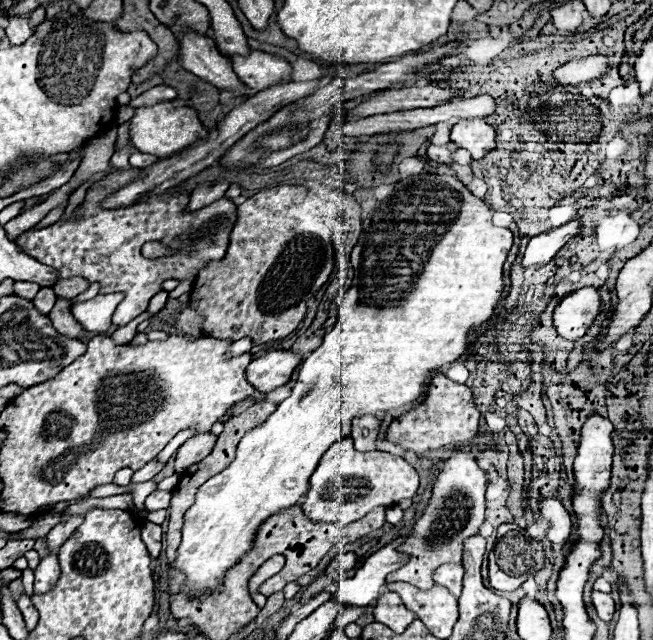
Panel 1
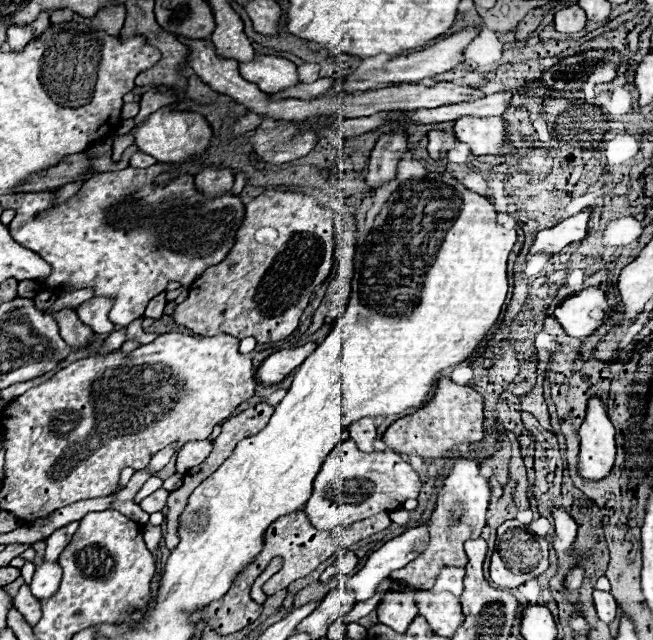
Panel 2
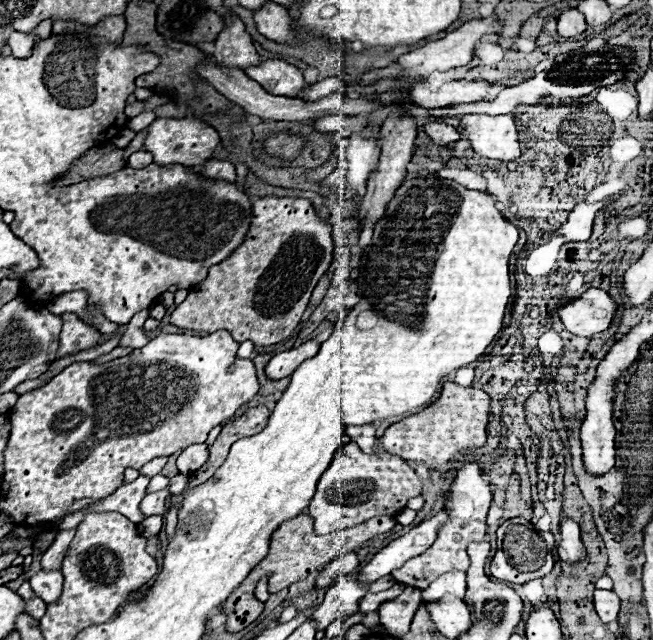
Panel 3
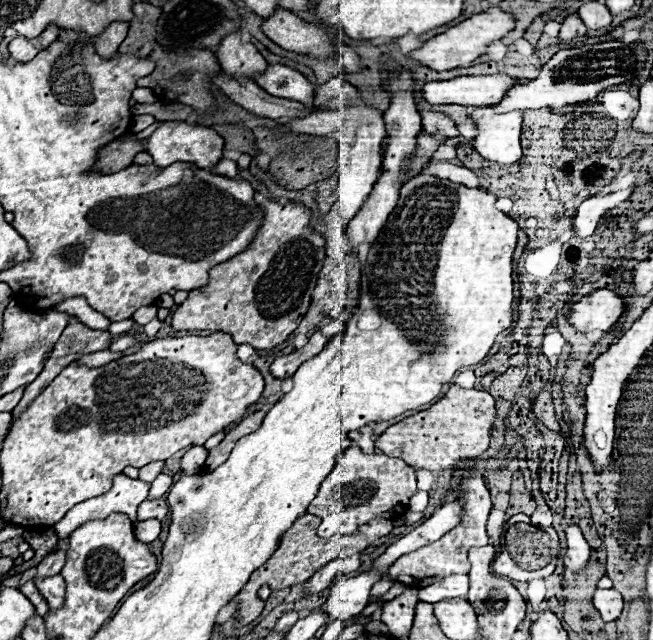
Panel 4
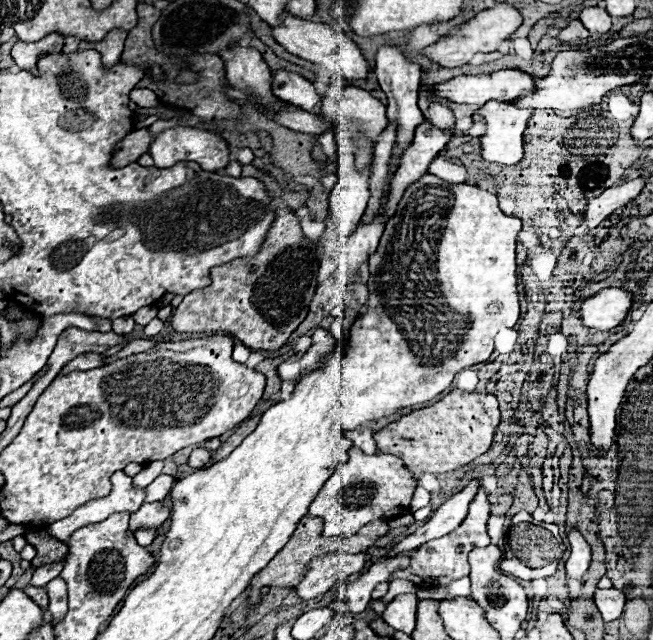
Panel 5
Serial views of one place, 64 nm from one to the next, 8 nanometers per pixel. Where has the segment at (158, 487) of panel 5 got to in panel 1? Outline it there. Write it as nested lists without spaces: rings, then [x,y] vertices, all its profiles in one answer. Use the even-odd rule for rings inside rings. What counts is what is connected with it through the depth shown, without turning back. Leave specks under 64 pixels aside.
[[[154,480],[150,482],[144,482],[144,484],[138,484],[138,486],[132,486],[132,502],[136,508],[144,508],[144,500],[158,488],[158,484]]]

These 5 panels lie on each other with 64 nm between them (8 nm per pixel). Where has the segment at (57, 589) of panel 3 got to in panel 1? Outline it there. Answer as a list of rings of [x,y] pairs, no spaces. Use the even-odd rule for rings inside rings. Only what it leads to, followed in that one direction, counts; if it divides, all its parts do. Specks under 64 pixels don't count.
[[[46,556],[40,560],[38,568],[34,570],[36,580],[34,580],[34,594],[46,594],[46,590],[54,588],[58,578],[60,578],[60,564],[56,556]]]

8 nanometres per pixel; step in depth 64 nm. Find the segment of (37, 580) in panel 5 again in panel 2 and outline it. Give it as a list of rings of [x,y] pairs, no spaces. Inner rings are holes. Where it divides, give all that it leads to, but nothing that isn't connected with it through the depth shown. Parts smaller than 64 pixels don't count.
[[[70,522],[68,526],[58,528],[52,536],[46,538],[46,554],[44,554],[44,562],[58,562],[62,550],[68,546],[70,538],[74,536],[74,530],[78,528],[78,522]]]

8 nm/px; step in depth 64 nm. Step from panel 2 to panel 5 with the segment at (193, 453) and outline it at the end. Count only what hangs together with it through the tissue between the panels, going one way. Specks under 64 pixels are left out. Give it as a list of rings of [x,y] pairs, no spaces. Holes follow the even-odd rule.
[[[206,448],[194,450],[194,452],[190,454],[190,458],[188,458],[188,466],[190,466],[190,468],[196,468],[196,470],[210,466],[210,454],[212,454],[212,452],[206,450]]]

